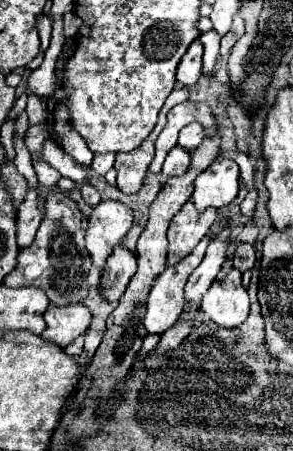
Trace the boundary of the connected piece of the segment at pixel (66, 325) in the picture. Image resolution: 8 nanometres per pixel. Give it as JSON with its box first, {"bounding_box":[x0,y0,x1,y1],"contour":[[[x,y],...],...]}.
{"bounding_box":[41,304,91,348],"contour":[[[71,304],[65,308],[49,306],[45,312],[45,322],[47,328],[41,338],[53,340],[65,348],[91,326],[91,312],[83,304]]]}

